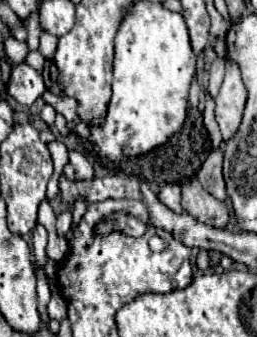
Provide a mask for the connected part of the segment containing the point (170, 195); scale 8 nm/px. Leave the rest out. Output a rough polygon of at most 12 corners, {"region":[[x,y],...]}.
{"region":[[165,184],[159,200],[181,214],[181,192],[177,184]]}

